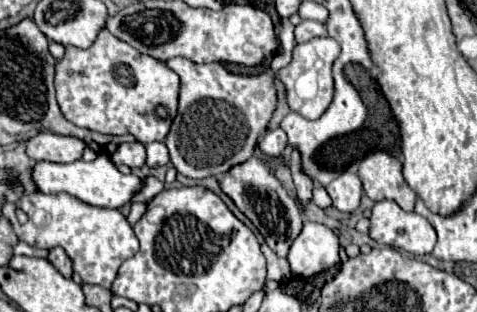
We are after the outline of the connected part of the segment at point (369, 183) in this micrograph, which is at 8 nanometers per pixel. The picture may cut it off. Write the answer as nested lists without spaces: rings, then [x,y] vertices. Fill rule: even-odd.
[[[373,152],[359,162],[363,190],[373,202],[393,200],[403,210],[411,212],[417,194],[407,186],[401,174],[401,162],[387,152]]]

